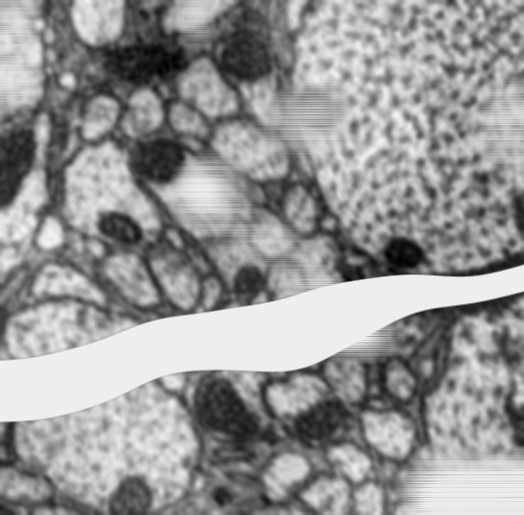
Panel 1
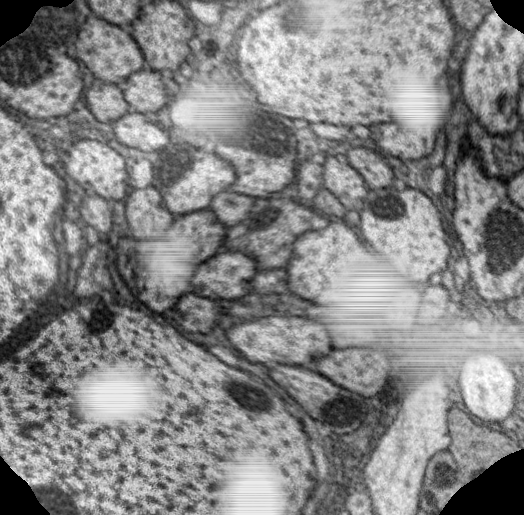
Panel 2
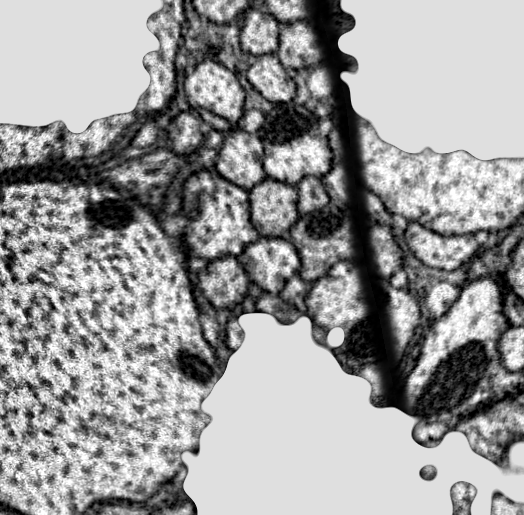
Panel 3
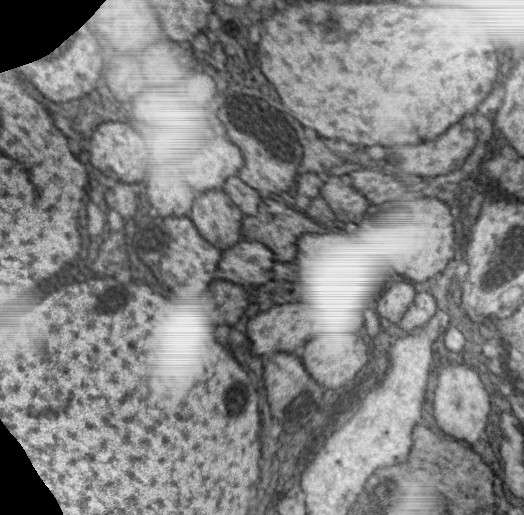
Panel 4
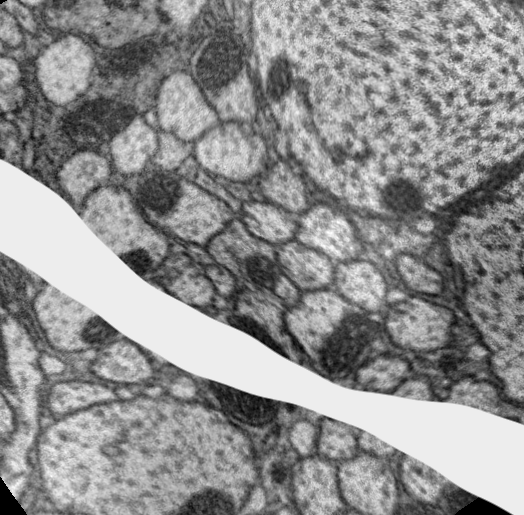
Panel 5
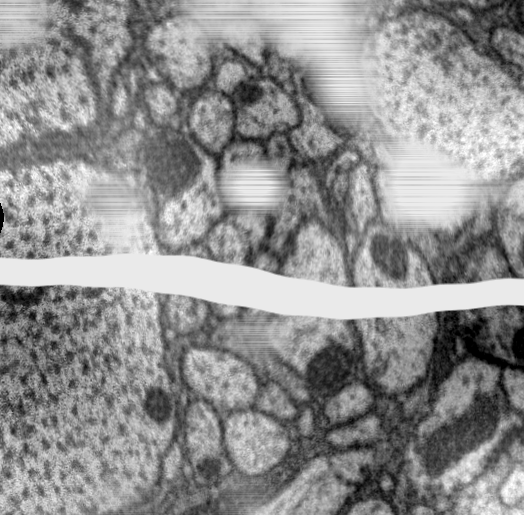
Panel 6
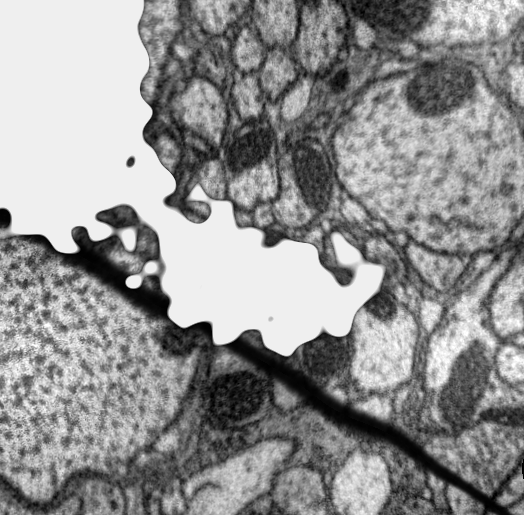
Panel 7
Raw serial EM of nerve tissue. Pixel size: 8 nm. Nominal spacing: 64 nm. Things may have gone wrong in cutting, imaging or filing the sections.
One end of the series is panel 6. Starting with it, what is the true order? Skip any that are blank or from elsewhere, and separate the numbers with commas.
6, 4, 2, 3, 1, 7, 5

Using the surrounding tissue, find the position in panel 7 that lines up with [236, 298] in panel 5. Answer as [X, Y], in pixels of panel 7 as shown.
[311, 224]

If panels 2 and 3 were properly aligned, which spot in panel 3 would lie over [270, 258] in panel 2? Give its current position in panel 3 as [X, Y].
[308, 265]

